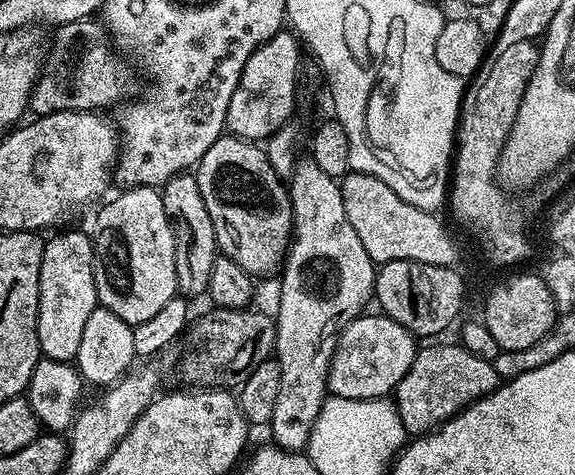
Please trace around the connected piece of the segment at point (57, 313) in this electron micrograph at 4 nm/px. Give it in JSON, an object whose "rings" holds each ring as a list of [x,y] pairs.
{"rings":[[[86,232],[59,233],[56,237],[46,238],[39,272],[39,318],[37,319],[39,352],[46,360],[68,363],[75,360],[77,347],[81,347],[81,335],[85,331],[85,323],[99,305],[99,296],[95,290],[94,259],[95,252],[91,246],[91,238]]]}

